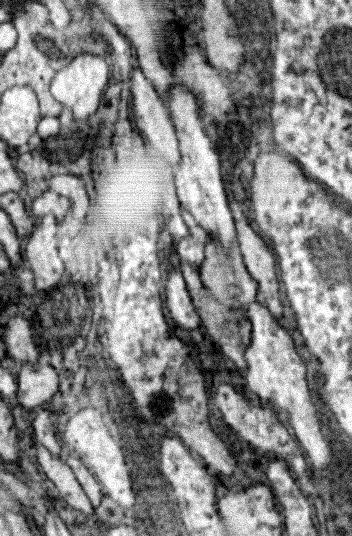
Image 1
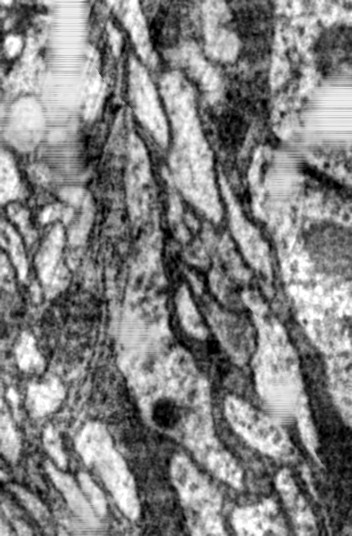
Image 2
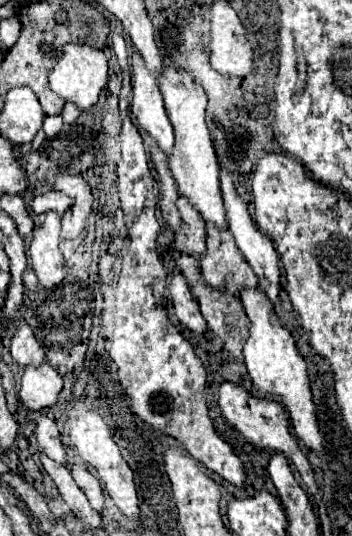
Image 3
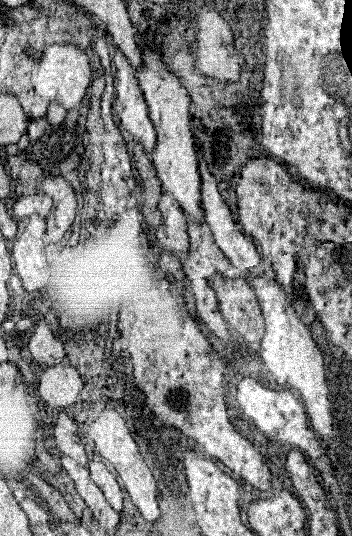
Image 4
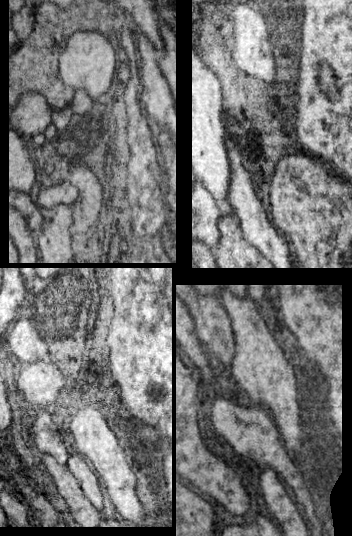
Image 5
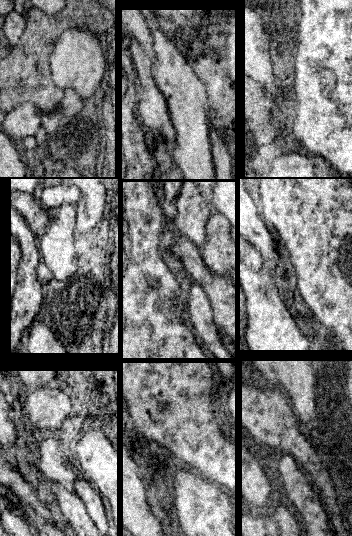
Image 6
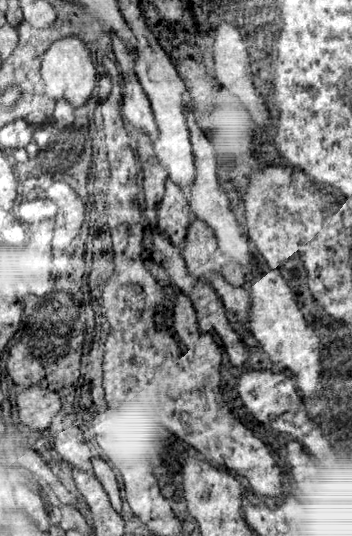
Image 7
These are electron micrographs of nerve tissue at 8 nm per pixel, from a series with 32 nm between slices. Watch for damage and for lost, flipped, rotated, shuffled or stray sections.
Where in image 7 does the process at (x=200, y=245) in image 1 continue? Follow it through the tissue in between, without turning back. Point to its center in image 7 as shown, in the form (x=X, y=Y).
(x=174, y=213)

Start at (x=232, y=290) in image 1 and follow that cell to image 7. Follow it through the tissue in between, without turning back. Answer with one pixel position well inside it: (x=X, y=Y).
(x=200, y=250)

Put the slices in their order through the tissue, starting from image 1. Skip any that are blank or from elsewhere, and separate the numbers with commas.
1, 2, 3, 4, 5, 6, 7

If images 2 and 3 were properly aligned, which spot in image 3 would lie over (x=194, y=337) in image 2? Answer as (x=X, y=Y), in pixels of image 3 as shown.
(x=188, y=327)

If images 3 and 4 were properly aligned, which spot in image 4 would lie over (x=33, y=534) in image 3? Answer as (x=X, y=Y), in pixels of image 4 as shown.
(x=50, y=530)

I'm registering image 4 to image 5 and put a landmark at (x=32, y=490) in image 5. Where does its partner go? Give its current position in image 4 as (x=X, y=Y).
(x=54, y=495)

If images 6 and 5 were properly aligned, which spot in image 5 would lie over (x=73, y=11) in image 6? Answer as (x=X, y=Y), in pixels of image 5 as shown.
(x=84, y=8)

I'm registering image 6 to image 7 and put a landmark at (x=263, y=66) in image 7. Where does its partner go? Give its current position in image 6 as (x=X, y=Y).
(x=286, y=53)

